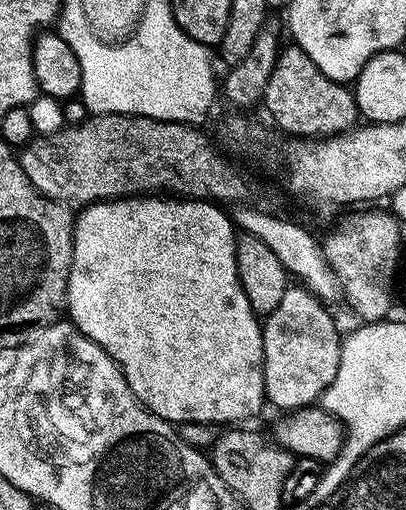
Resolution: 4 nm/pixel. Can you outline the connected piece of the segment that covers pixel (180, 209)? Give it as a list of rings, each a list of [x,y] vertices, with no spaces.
[[[142,194],[119,200],[110,200],[99,204],[91,204],[76,213],[73,226],[73,261],[67,282],[68,319],[87,338],[91,338],[116,364],[121,365],[121,372],[127,378],[131,390],[137,399],[154,412],[159,418],[168,420],[176,426],[183,422],[211,422],[222,426],[233,426],[245,422],[260,410],[265,398],[265,359],[263,358],[262,321],[254,312],[251,302],[247,302],[247,294],[243,294],[243,286],[239,282],[239,274],[235,266],[235,246],[237,236],[230,217],[220,212],[213,202],[194,200],[192,198],[162,198],[157,194]]]

